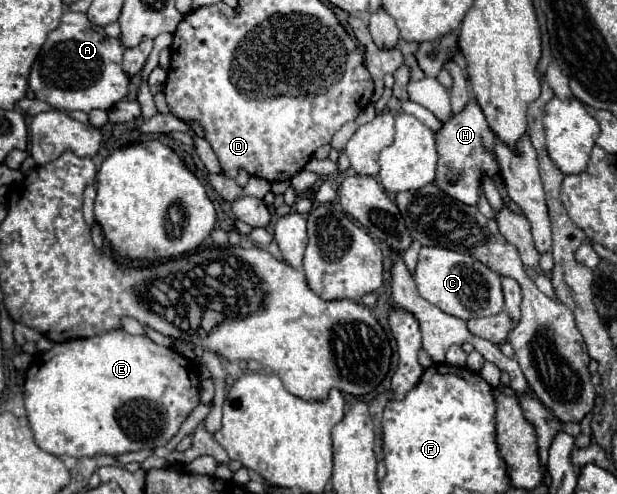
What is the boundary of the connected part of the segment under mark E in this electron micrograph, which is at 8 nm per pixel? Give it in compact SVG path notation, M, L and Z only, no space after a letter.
M111 330L105 332L101 336L93 336L93 338L79 338L79 340L67 340L61 344L55 344L49 352L39 354L33 362L33 368L27 370L25 376L25 386L23 386L23 394L25 394L25 408L27 408L27 418L29 418L29 426L35 434L37 444L47 450L49 454L55 456L75 456L75 458L85 458L85 456L101 456L101 454L109 454L109 456L119 456L125 452L137 452L143 448L157 448L157 446L165 446L181 428L181 424L187 420L187 416L201 404L201 396L199 396L199 386L201 386L201 378L199 378L199 368L195 362L191 362L189 358L185 358L183 354L167 348L167 346L159 346L153 340L149 340L145 334L139 336L131 336L123 330Z

